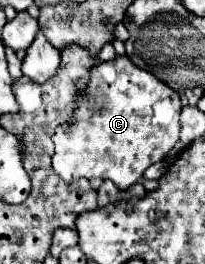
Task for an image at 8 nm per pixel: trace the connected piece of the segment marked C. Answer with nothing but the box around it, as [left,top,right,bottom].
[52,55,180,189]

